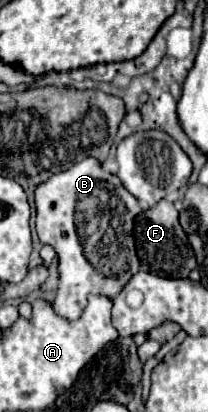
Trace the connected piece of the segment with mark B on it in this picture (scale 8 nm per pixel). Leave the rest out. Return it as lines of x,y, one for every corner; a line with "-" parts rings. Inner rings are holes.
83,159
83,161
79,161
79,163
73,163
73,165
71,165
71,167
67,169
67,171
61,171
61,173
55,173
55,175
53,175
51,179
47,179
45,183
41,183
41,185
39,185
39,187
35,189
35,205
37,205
37,219
35,219
35,229
37,229
37,235
39,235
39,241
41,241
43,245
51,245
51,247
55,249
55,253
57,253
57,259
59,259
59,263
57,263
57,275
59,275
59,285
57,285
57,295
55,295
55,299
53,299
53,307
57,309
57,313
59,313
59,315
63,315
65,319
71,319
71,321
75,321
75,319
79,319
79,315
81,315
81,313
83,313
83,309
87,307
87,297
89,297
89,295
105,295
105,297
109,297
109,299
113,301
113,299
115,299
115,295
119,295
119,291
121,291
121,289
123,289
123,287
125,287
125,285
129,283
129,279
131,279
131,277
133,277
133,275
135,275
135,273
139,271
139,267
141,267
141,263
139,263
139,257
137,257
137,251
135,251
135,237
133,237
133,223
135,223
135,219
137,219
137,217
139,217
139,215
141,215
141,213
145,211
145,209
143,209
143,207
139,205
139,201
137,201
137,199
135,199
135,197
133,197
133,195
131,195
131,193
129,193
129,191
127,191
127,189
123,187
123,183
121,183
121,179
117,179
115,175
111,175
111,173
107,173
107,171
103,169
103,165
101,165
101,161
97,161
97,159
-
123,207
125,207
125,217
121,217
121,213
119,213
119,211
121,211
-
87,215
93,215
93,217
89,217
91,221
93,221
93,219
97,219
97,221
101,221
101,227
99,227
99,229
101,229
101,233
99,233
99,235
91,235
91,237
79,237
79,231
77,231
77,229
83,229
83,227
85,227
85,223
83,223
83,221
87,219

